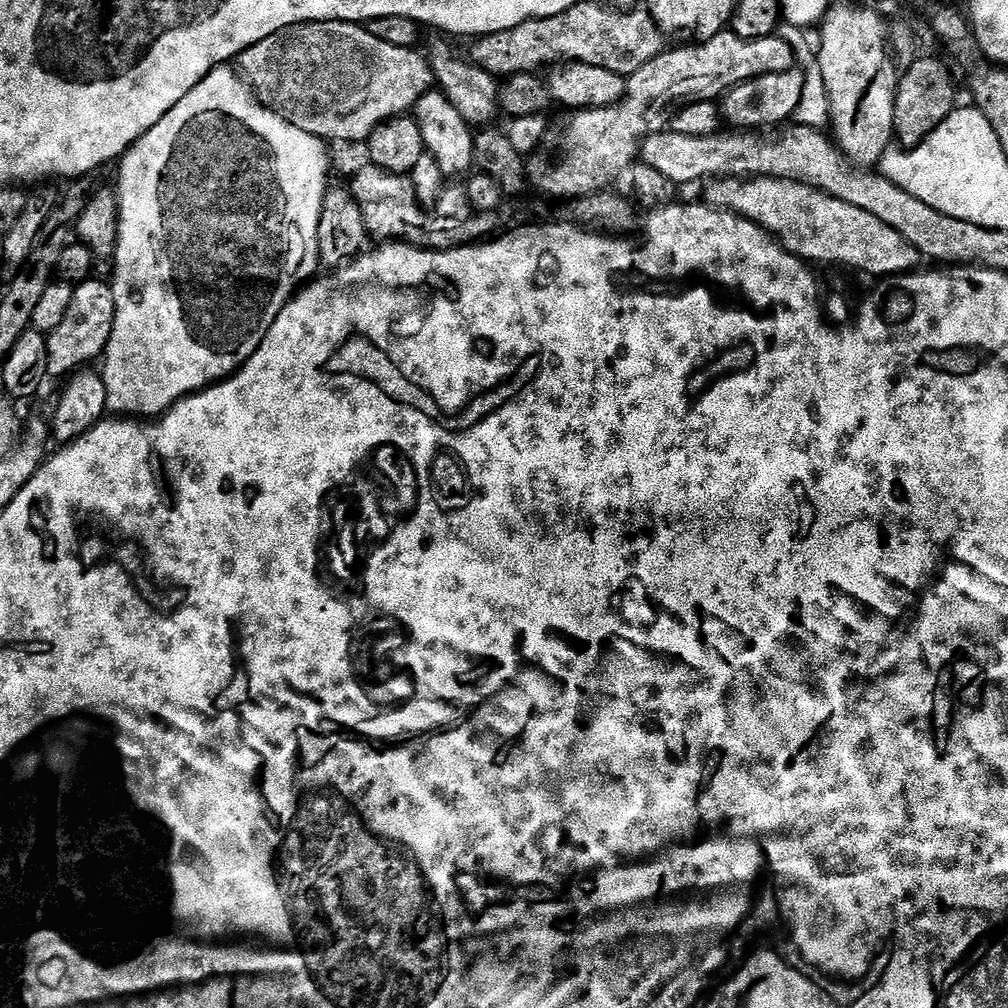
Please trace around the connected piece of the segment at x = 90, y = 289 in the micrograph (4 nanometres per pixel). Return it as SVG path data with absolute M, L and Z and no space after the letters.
M93 278L75 285L70 298L70 310L66 310L66 318L62 318L62 326L58 330L47 333L48 341L48 376L67 377L77 370L83 369L92 359L99 357L108 345L108 339L114 326L114 296L111 283L104 284L99 278Z

